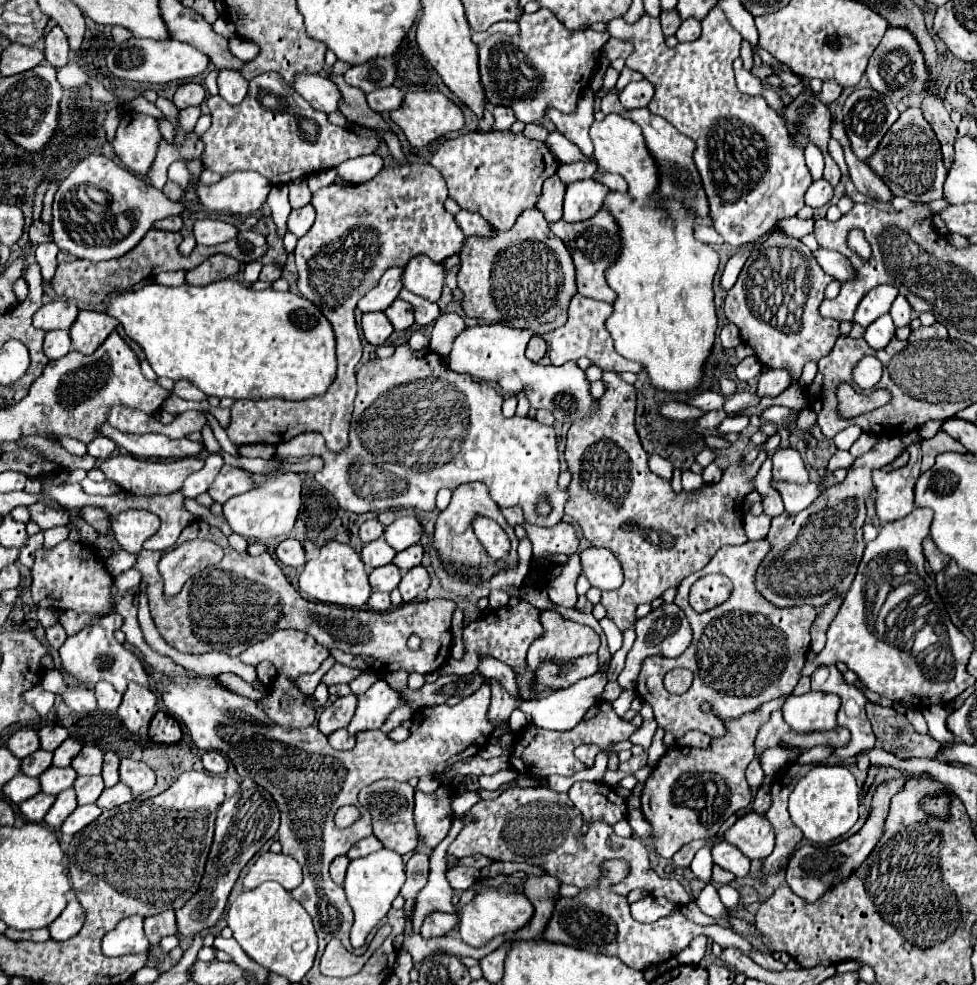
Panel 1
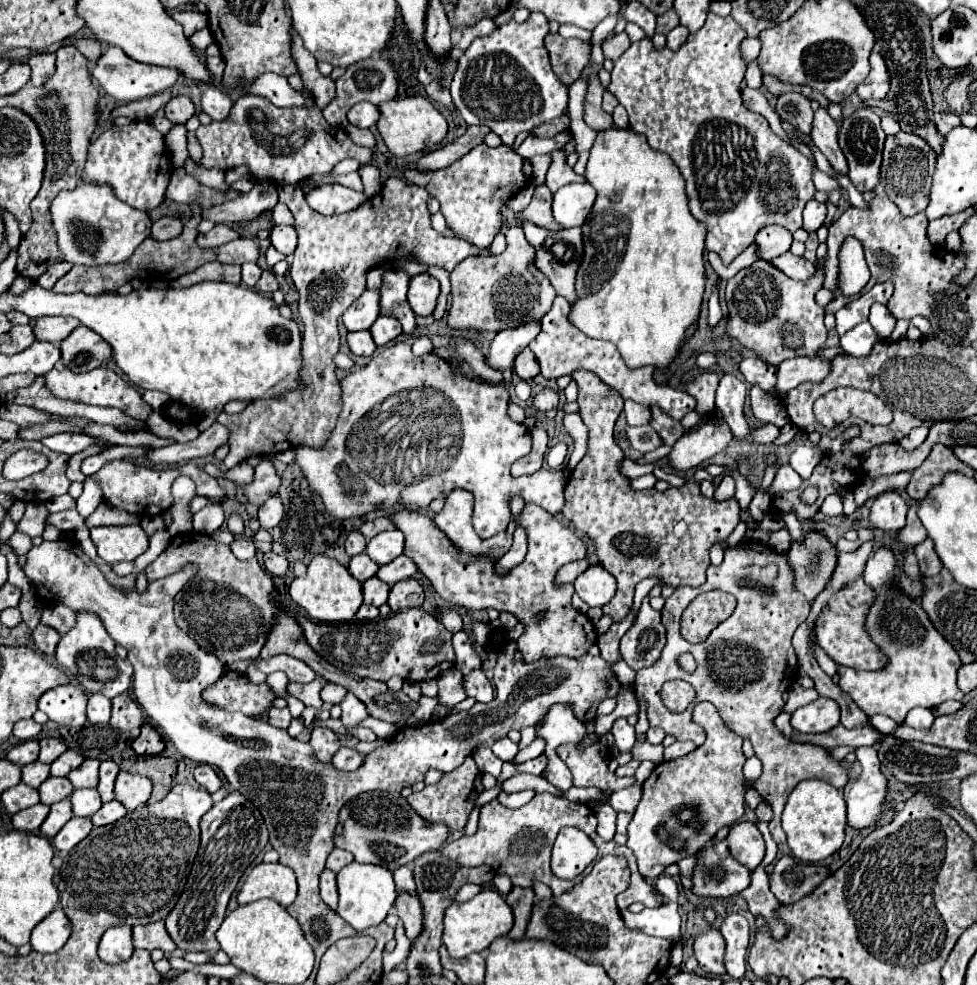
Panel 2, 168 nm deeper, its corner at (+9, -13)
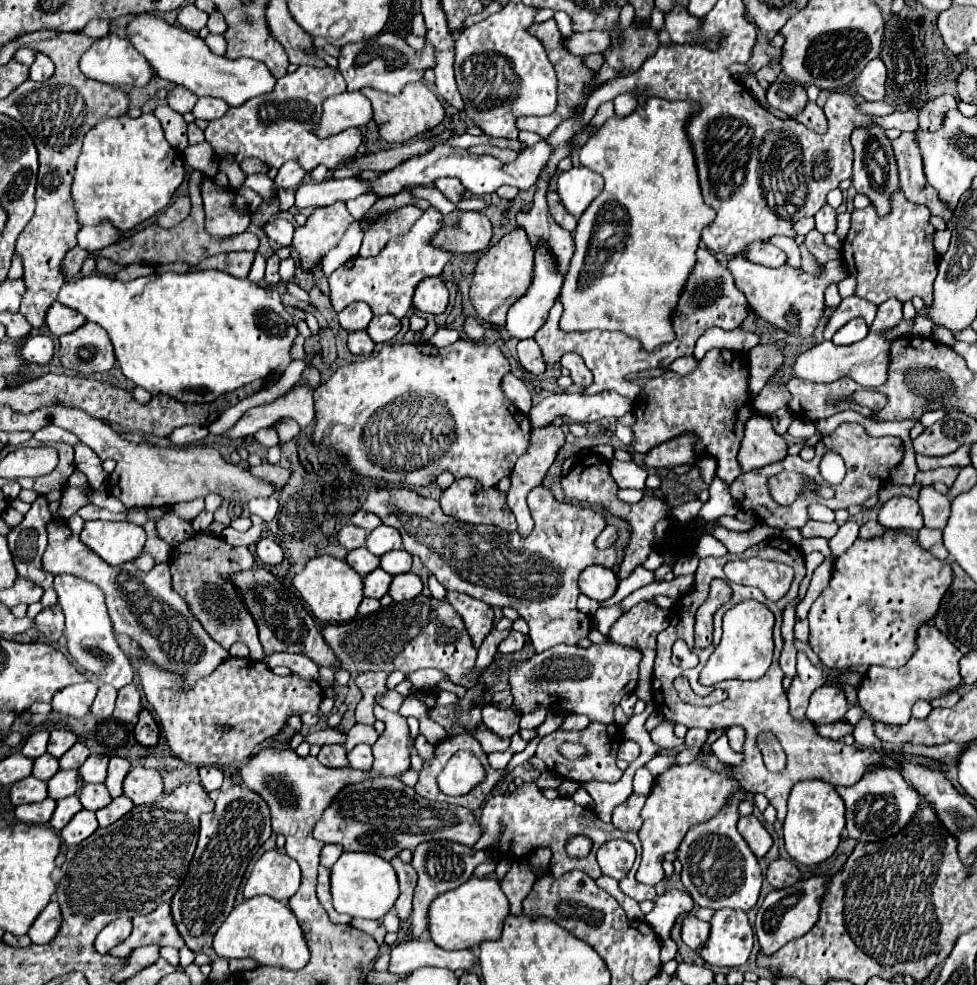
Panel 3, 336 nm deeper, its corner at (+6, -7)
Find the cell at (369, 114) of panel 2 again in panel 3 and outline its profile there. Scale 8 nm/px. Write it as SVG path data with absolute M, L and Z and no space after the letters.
M345 91L323 101L321 121L313 127L313 133L327 139L349 127L365 127L371 117L371 101L361 91Z

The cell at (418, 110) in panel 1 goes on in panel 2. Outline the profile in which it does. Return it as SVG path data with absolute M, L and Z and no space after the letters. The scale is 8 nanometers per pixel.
M406 97L406 99L394 99L380 103L380 121L378 121L378 131L396 157L408 157L412 153L418 153L426 147L438 145L446 133L448 133L448 123L446 119L438 113L438 109L424 97Z

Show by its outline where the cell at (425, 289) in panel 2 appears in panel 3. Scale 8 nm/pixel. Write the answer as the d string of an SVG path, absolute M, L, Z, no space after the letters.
M427 277L425 281L421 281L413 297L413 305L431 315L445 313L447 301L449 301L449 293L441 277Z

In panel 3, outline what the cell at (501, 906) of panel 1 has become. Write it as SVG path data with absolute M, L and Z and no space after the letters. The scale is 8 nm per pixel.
M471 877L461 887L445 891L431 901L427 913L431 941L441 949L471 949L485 939L499 939L503 917L509 915L507 905L507 897L501 891L497 879Z

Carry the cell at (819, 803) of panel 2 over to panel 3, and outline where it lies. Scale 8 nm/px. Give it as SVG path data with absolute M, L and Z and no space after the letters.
M801 781L791 789L789 811L783 821L785 849L791 859L807 867L827 861L841 841L843 827L845 827L845 803L841 801L833 785L825 781Z

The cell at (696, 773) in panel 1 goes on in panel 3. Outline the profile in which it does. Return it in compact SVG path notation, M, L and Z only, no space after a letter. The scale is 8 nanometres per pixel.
M699 761L691 765L675 765L657 781L653 783L651 795L647 797L647 803L641 811L643 825L639 829L639 839L643 845L643 859L637 871L637 881L643 885L657 885L665 873L663 873L663 855L667 851L675 851L681 843L681 837L697 825L697 821L707 821L717 813L721 805L729 799L729 795L739 787L735 779L731 779L727 773L713 773L707 767L703 767Z

